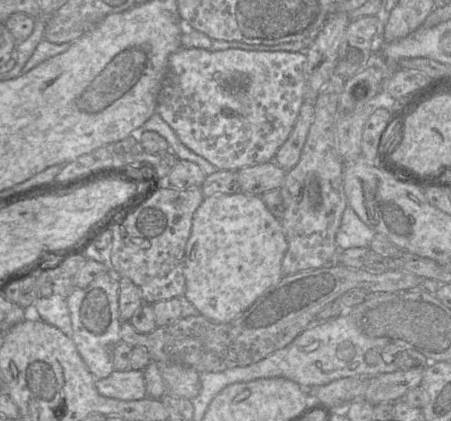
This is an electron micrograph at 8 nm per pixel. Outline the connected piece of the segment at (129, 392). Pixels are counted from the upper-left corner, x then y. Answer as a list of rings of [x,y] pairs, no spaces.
[[[131,368],[114,370],[107,378],[95,381],[97,391],[104,397],[119,400],[141,400],[146,398],[144,373]]]

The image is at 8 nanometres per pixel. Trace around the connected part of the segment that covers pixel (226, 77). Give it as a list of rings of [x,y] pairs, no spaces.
[[[181,47],[168,58],[168,70],[159,93],[156,112],[169,124],[185,146],[216,166],[218,170],[238,171],[244,167],[273,161],[276,152],[293,130],[299,110],[304,102],[306,62],[307,56],[304,51],[246,51],[233,48],[216,51]]]

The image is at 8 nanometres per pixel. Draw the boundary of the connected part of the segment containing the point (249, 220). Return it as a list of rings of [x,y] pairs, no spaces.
[[[239,192],[234,194],[214,194],[210,197],[204,198],[203,202],[193,215],[191,234],[185,247],[183,273],[186,281],[186,290],[184,296],[196,307],[199,314],[208,320],[215,323],[230,322],[246,311],[255,302],[255,300],[263,295],[270,287],[278,284],[283,277],[281,264],[287,249],[288,242],[284,235],[280,220],[271,214],[260,196]]]

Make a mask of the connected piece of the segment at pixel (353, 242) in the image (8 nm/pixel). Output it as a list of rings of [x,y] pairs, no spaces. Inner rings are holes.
[[[347,205],[342,215],[335,242],[339,250],[369,247],[375,233],[373,229],[359,218],[354,209]]]

